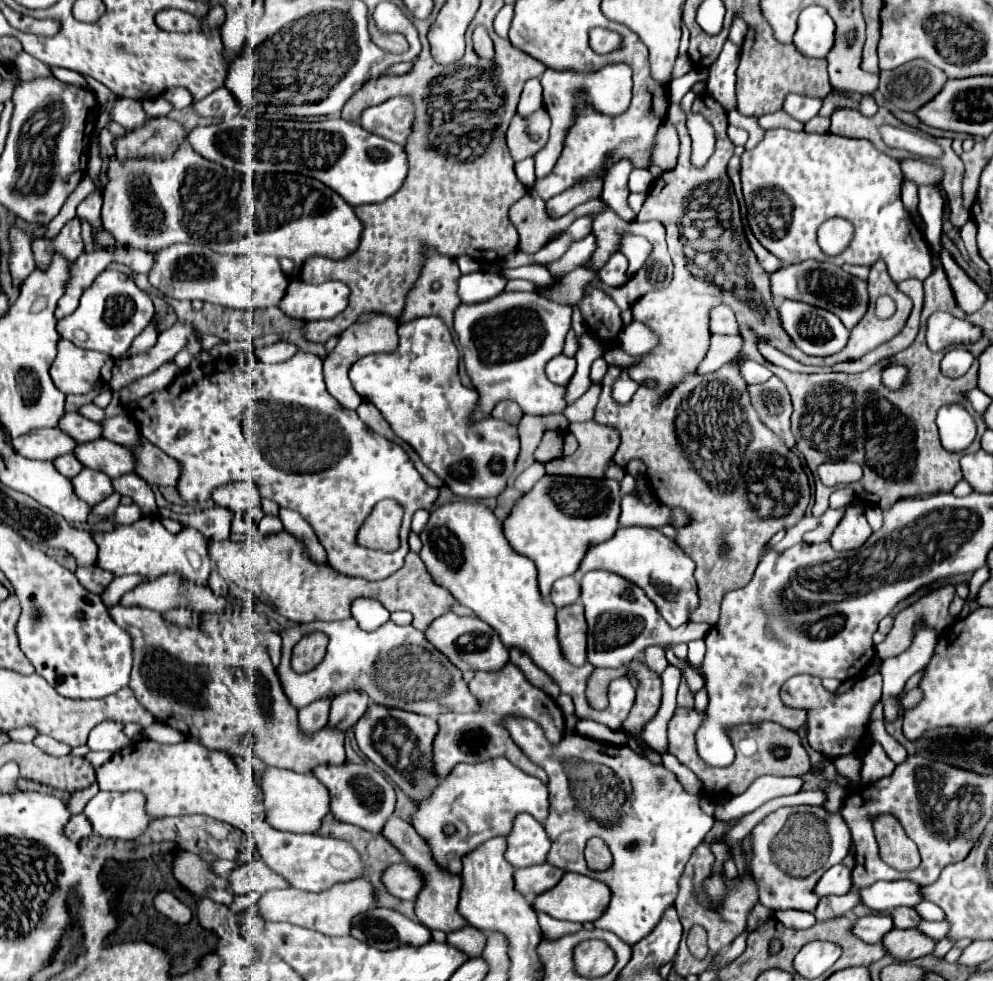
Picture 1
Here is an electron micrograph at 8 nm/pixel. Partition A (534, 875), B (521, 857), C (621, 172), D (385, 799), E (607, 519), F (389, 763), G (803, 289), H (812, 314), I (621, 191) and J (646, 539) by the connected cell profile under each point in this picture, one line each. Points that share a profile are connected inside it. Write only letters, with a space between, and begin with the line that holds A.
A
B
C I
D
E
F
G
H
J

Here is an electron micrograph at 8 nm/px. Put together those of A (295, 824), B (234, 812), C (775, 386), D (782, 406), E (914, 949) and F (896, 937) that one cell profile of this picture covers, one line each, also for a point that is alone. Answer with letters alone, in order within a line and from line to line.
A
B
C D
E F

